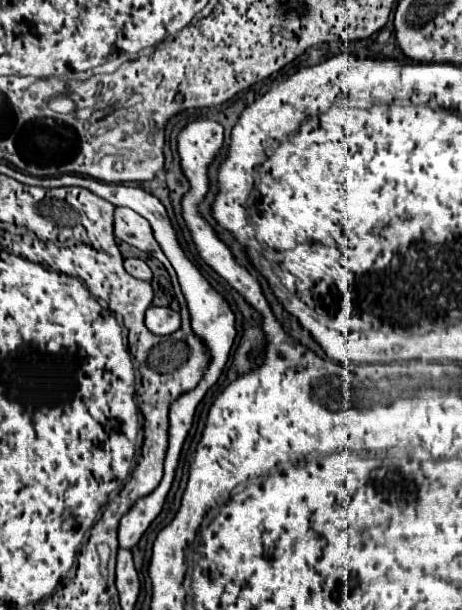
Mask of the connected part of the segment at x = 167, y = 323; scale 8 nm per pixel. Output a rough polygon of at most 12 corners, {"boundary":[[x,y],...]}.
{"boundary":[[149,307],[145,325],[155,335],[171,335],[181,315],[169,307]]}

